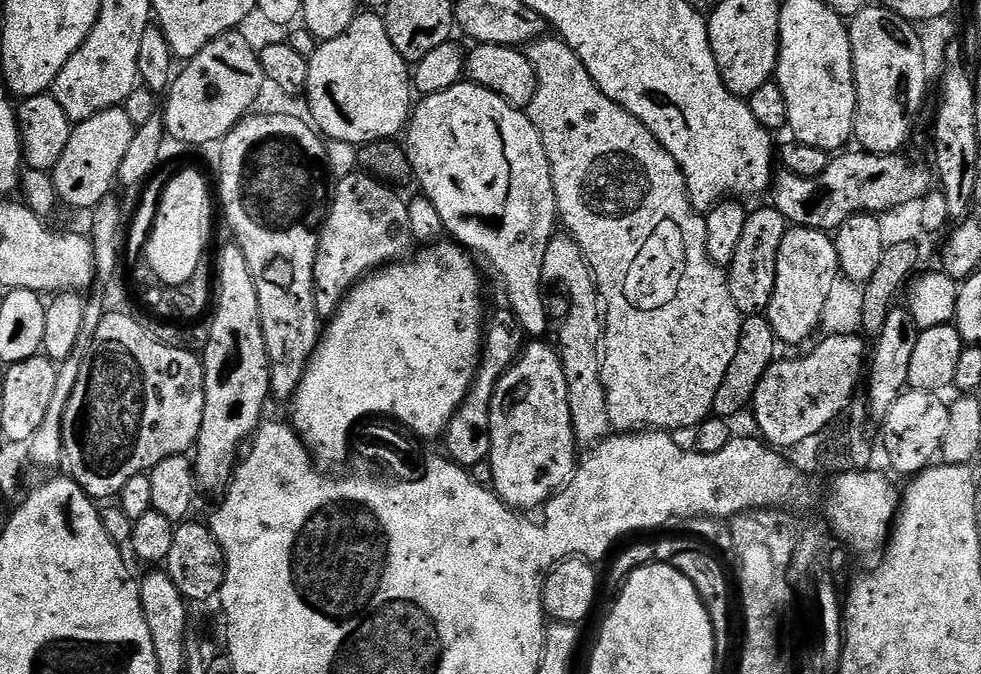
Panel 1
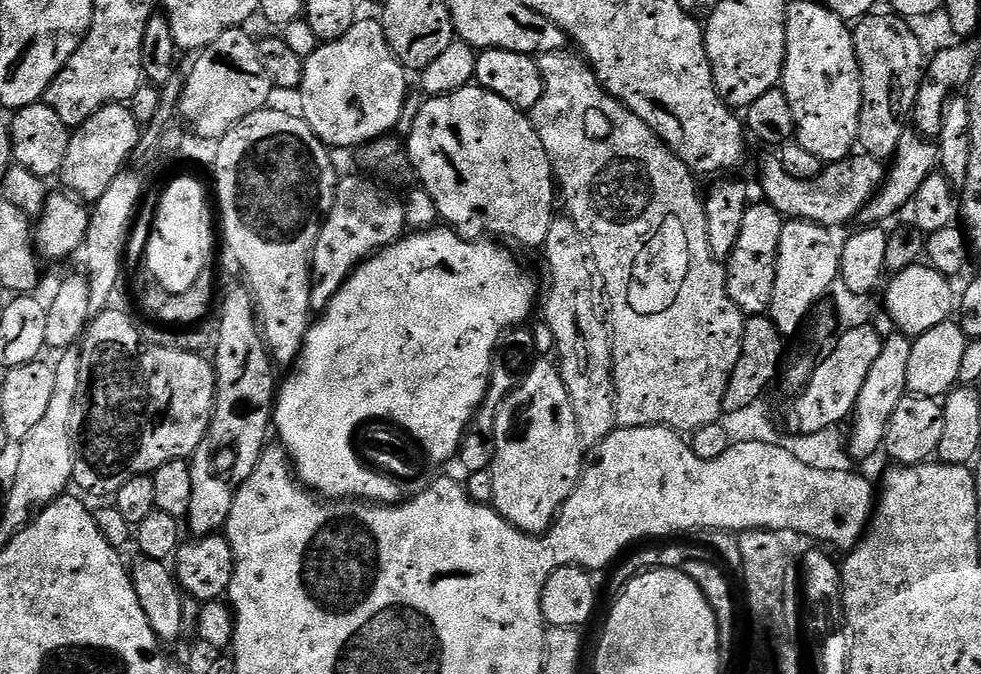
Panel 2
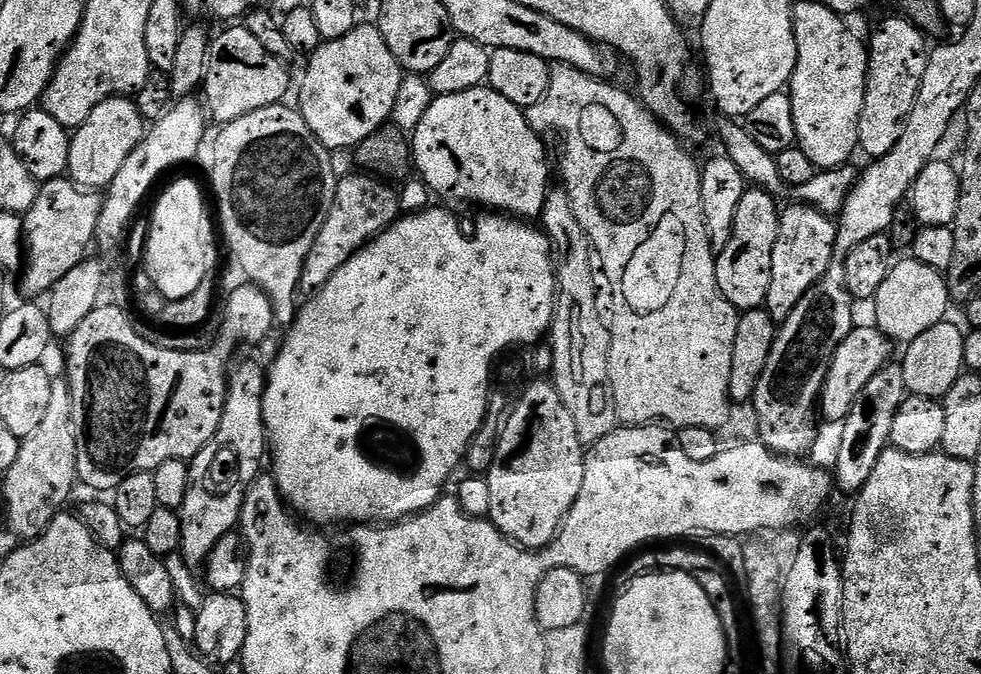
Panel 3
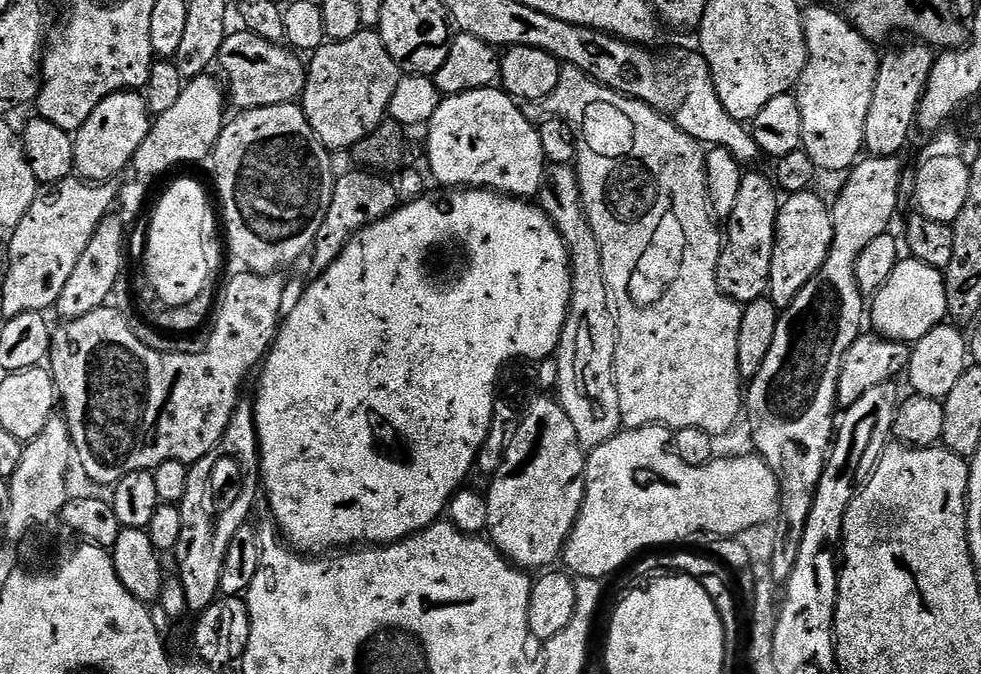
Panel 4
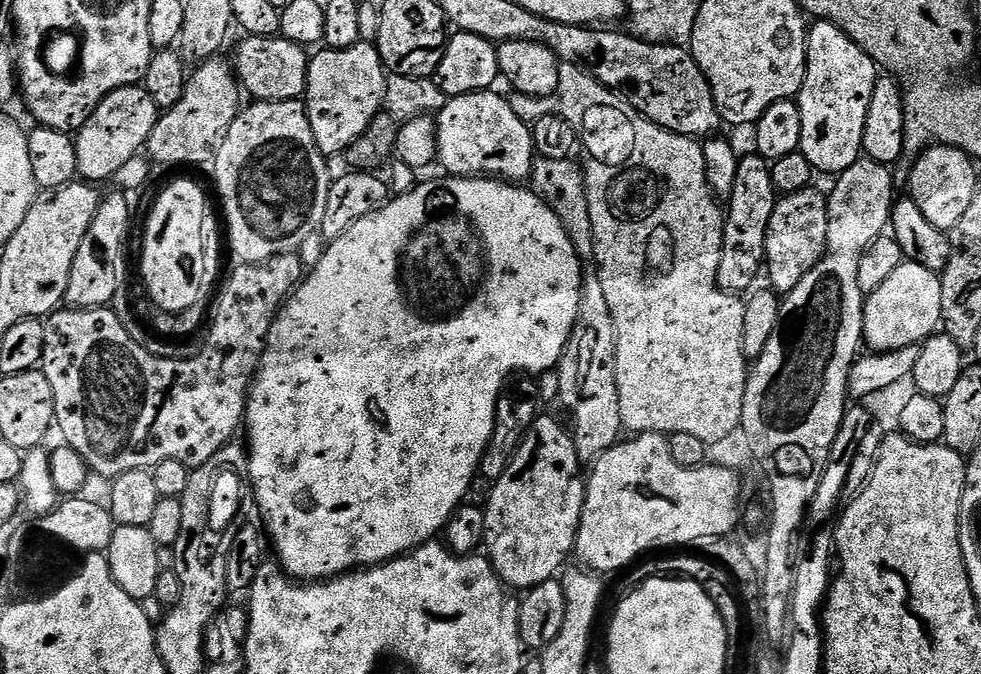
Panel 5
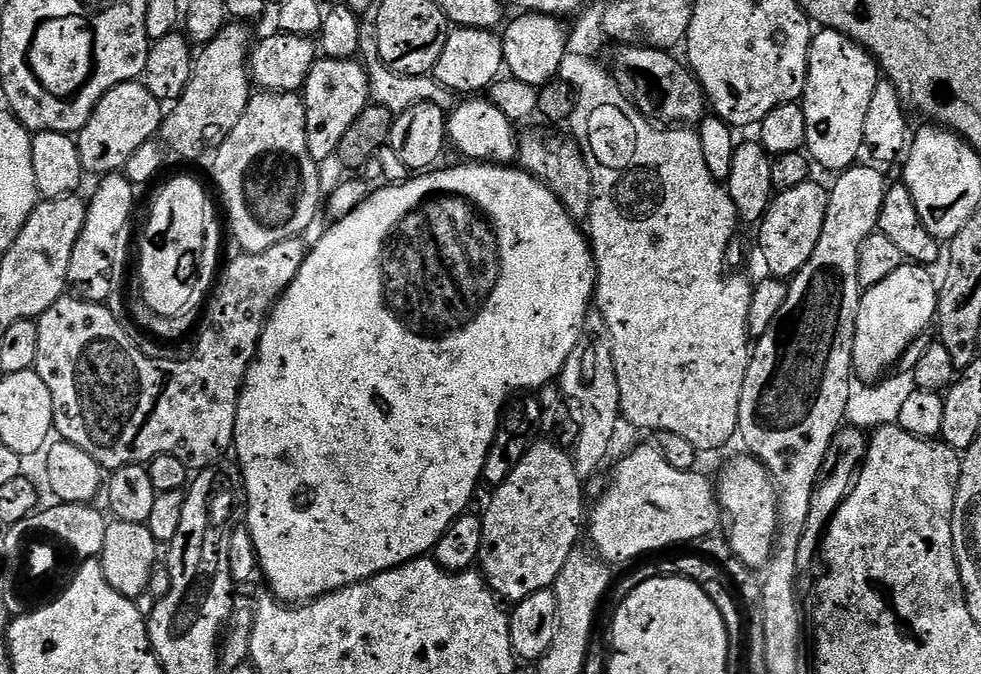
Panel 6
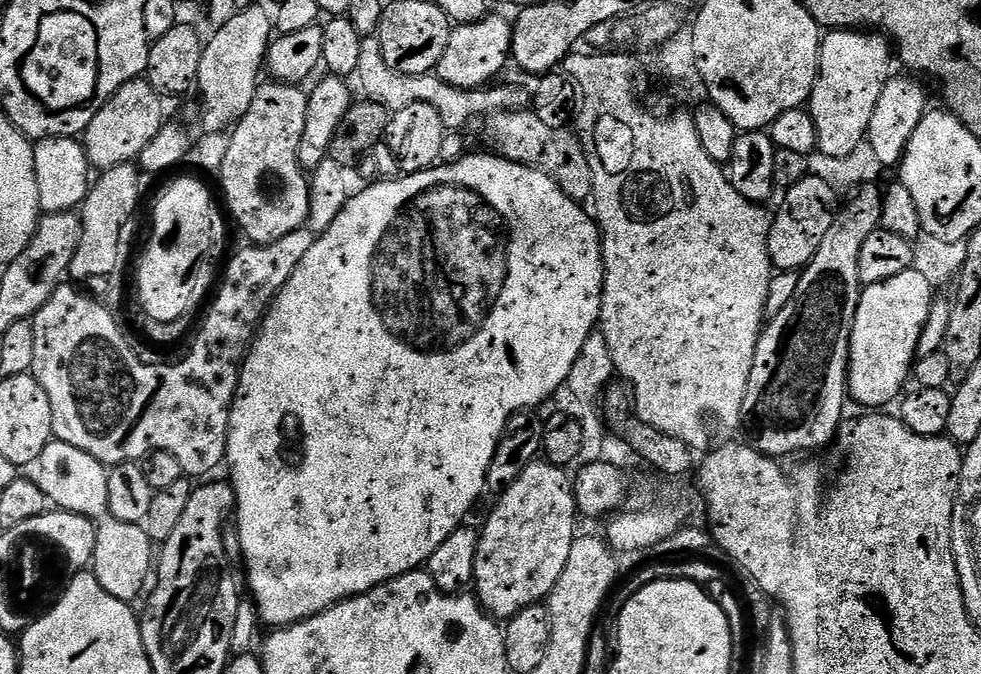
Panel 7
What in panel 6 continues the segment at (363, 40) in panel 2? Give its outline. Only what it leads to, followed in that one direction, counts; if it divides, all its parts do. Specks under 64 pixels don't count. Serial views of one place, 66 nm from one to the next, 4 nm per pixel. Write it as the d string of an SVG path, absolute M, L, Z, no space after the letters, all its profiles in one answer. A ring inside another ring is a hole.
M317 59L304 83L302 99L306 110L306 146L310 146L310 154L319 162L339 153L346 130L350 130L358 114L362 114L362 110L368 108L370 103L368 72L363 63L355 59Z

